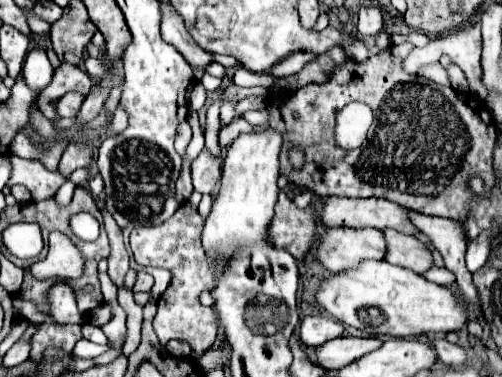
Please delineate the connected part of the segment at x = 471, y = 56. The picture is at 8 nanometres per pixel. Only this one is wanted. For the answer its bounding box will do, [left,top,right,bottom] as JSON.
[402,23,486,101]

